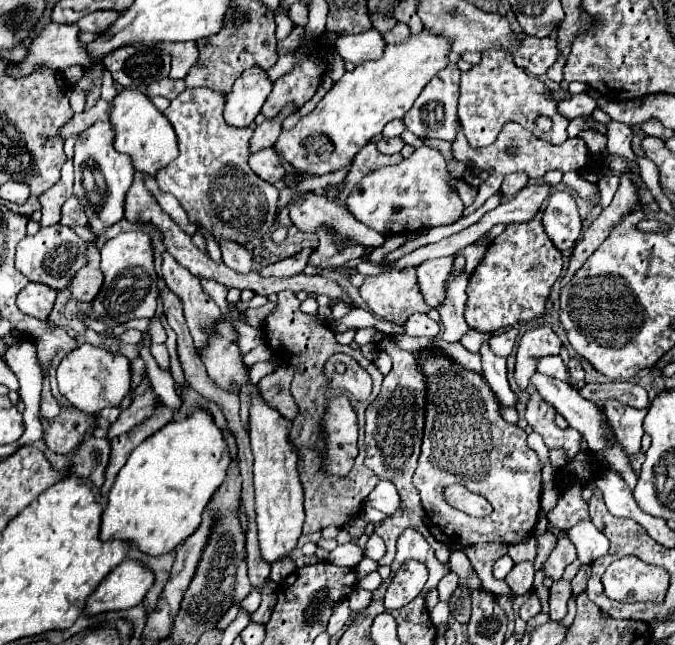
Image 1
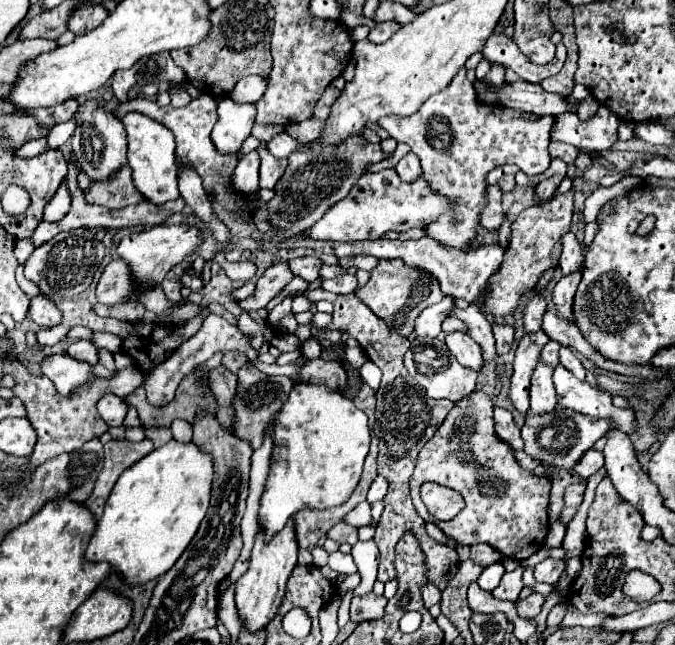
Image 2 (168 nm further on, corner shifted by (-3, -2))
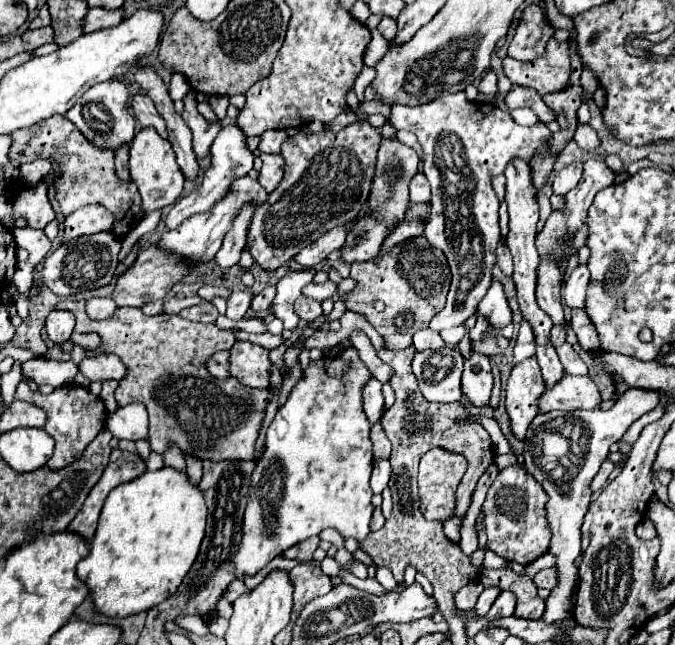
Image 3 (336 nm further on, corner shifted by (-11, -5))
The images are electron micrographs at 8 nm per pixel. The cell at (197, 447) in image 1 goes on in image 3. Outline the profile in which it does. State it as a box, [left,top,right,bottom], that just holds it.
[77,466,205,618]

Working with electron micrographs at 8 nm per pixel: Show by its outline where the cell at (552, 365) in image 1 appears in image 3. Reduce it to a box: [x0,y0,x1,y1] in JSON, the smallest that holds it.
[539,376,601,412]

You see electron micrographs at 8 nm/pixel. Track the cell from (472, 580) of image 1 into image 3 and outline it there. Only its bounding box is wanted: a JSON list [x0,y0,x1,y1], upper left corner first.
[455,580,483,610]

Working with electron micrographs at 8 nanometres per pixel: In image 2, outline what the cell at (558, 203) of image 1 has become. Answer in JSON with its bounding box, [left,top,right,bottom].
[559,231,583,275]

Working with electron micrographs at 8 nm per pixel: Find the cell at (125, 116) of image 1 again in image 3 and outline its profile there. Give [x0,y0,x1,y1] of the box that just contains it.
[129,128,185,214]

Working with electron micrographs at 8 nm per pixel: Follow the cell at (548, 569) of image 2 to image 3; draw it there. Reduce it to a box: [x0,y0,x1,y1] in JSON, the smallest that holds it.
[533,568,557,590]

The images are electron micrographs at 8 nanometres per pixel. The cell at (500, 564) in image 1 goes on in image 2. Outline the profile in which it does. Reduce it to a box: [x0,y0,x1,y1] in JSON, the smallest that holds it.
[479,561,505,591]

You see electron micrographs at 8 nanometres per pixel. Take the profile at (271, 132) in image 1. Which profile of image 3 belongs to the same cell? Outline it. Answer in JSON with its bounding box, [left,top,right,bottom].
[215,202,257,268]

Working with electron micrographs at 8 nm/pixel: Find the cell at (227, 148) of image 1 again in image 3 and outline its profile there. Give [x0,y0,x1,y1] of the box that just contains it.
[183,96,221,158]

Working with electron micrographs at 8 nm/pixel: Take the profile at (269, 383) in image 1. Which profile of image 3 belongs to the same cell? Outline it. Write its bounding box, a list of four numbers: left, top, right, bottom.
[55,302,269,460]

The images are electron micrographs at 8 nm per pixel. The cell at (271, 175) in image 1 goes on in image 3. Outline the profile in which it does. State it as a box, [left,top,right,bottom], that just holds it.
[259,154,285,194]

